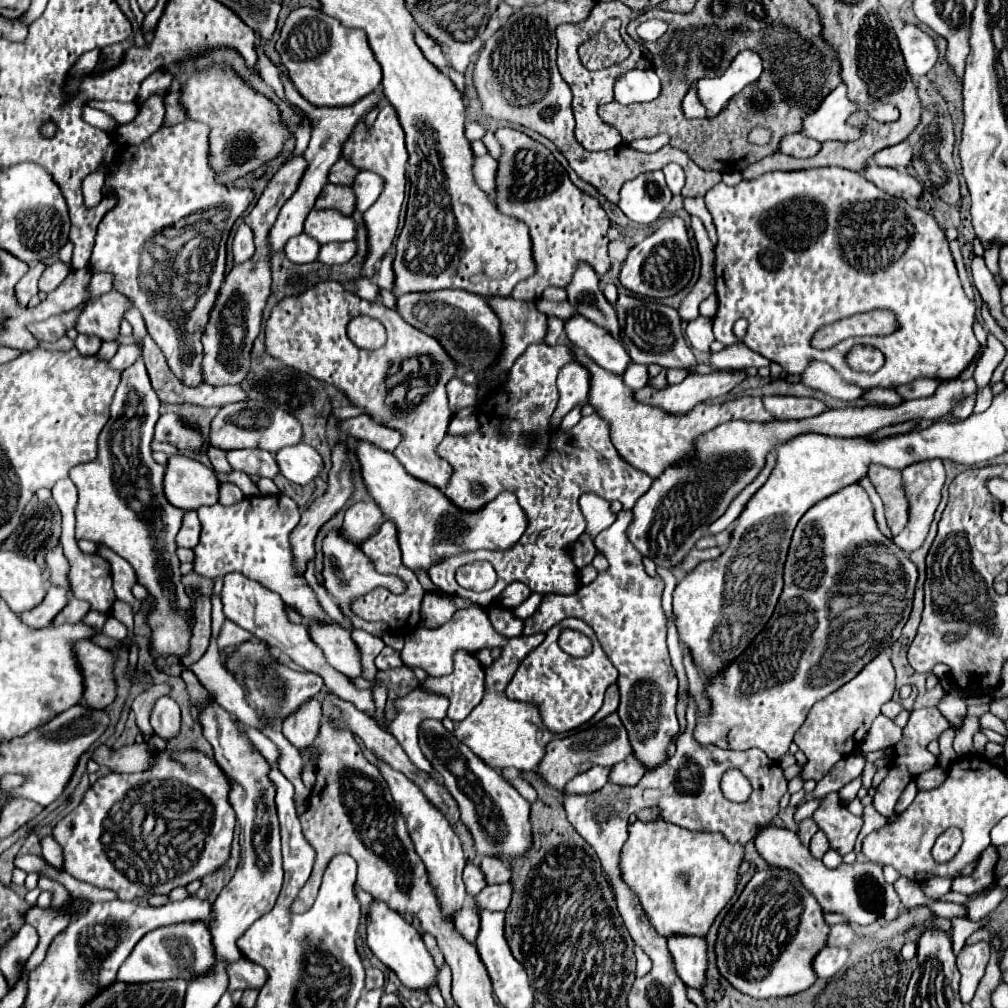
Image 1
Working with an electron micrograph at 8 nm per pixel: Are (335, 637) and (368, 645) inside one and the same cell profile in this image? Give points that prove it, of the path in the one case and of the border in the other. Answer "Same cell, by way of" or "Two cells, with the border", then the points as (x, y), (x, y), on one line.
Two cells, with the border (351, 632), (351, 637), (353, 638), (353, 641), (355, 641), (356, 646), (359, 648), (362, 657), (362, 676)

